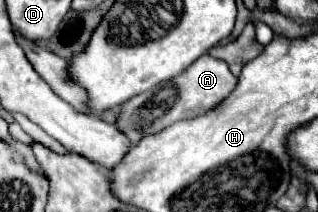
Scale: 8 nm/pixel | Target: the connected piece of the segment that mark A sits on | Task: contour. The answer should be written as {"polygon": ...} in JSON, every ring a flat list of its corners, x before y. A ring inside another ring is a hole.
{"polygon":[[201,55,193,65,189,65,189,69,179,73,175,79,165,81,123,103,117,127,135,145,137,141,141,141,143,135,157,133,181,119,191,119,205,113,207,109,213,109,213,105,223,101,235,89,235,85,237,85,237,77,229,71,225,61,215,59,211,55],[139,129,141,129,141,137,139,137]]}

